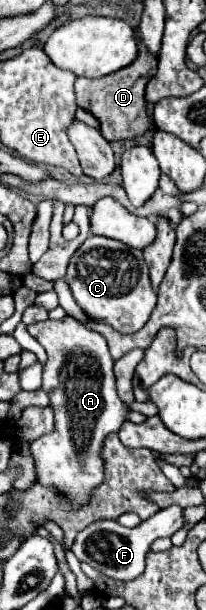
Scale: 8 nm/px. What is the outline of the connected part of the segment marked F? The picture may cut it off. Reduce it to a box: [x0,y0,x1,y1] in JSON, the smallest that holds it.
[71,505,185,581]

